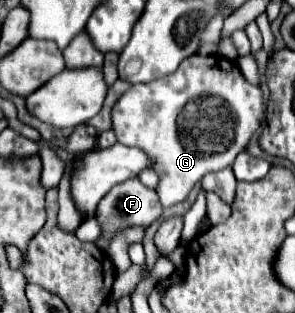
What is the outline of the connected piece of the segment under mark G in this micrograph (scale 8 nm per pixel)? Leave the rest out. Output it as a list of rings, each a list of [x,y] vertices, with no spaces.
[[[191,55],[185,59],[175,73],[155,79],[143,85],[131,85],[127,93],[113,105],[111,109],[113,131],[121,145],[135,145],[151,159],[159,159],[159,167],[155,167],[161,177],[157,195],[163,208],[169,208],[185,201],[193,185],[201,181],[207,173],[221,171],[233,163],[233,159],[247,147],[249,139],[266,119],[263,104],[263,91],[245,81],[237,63],[225,59],[223,55]]]

